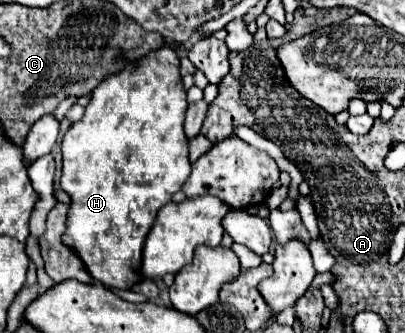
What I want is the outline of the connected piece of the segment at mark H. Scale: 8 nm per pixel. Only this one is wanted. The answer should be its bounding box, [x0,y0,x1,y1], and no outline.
[60,47,190,289]

